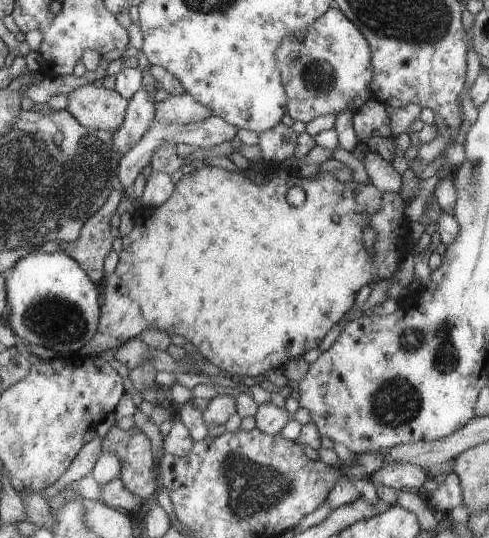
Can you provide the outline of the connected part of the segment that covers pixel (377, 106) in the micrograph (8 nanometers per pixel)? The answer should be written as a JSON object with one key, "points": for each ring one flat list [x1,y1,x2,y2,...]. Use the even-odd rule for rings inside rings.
{"points":[[372,98,354,112,352,124,360,142,367,142,373,136,398,138,390,130,390,116,386,112,386,107,383,101]]}

